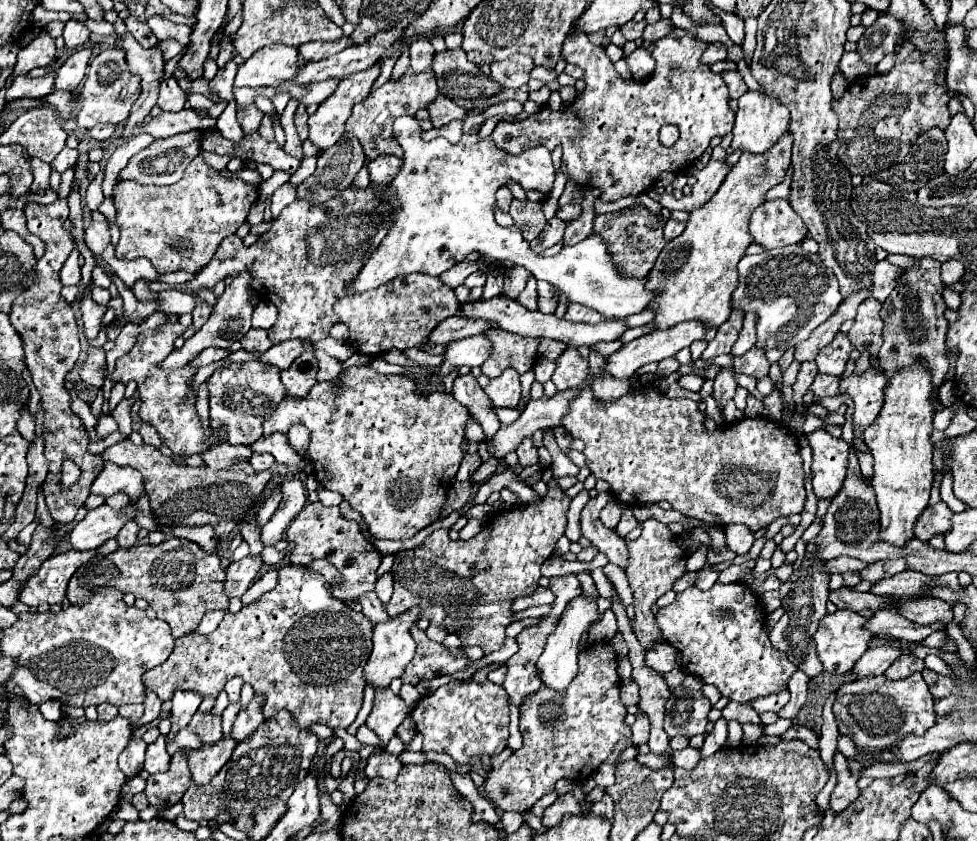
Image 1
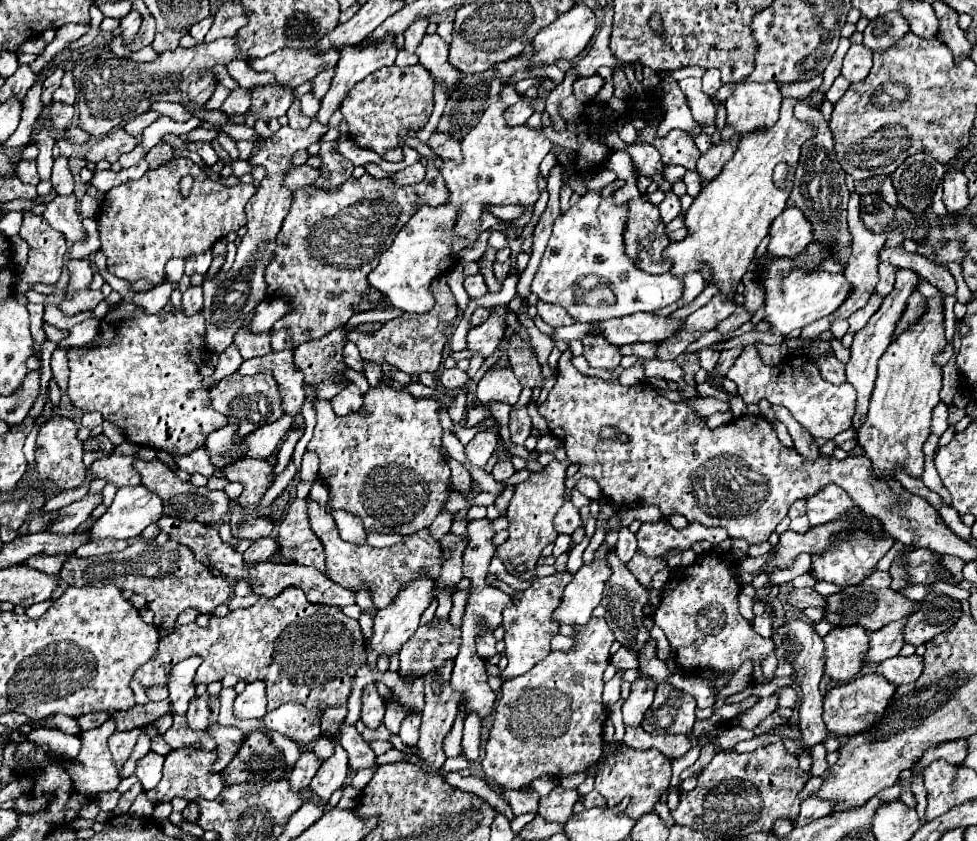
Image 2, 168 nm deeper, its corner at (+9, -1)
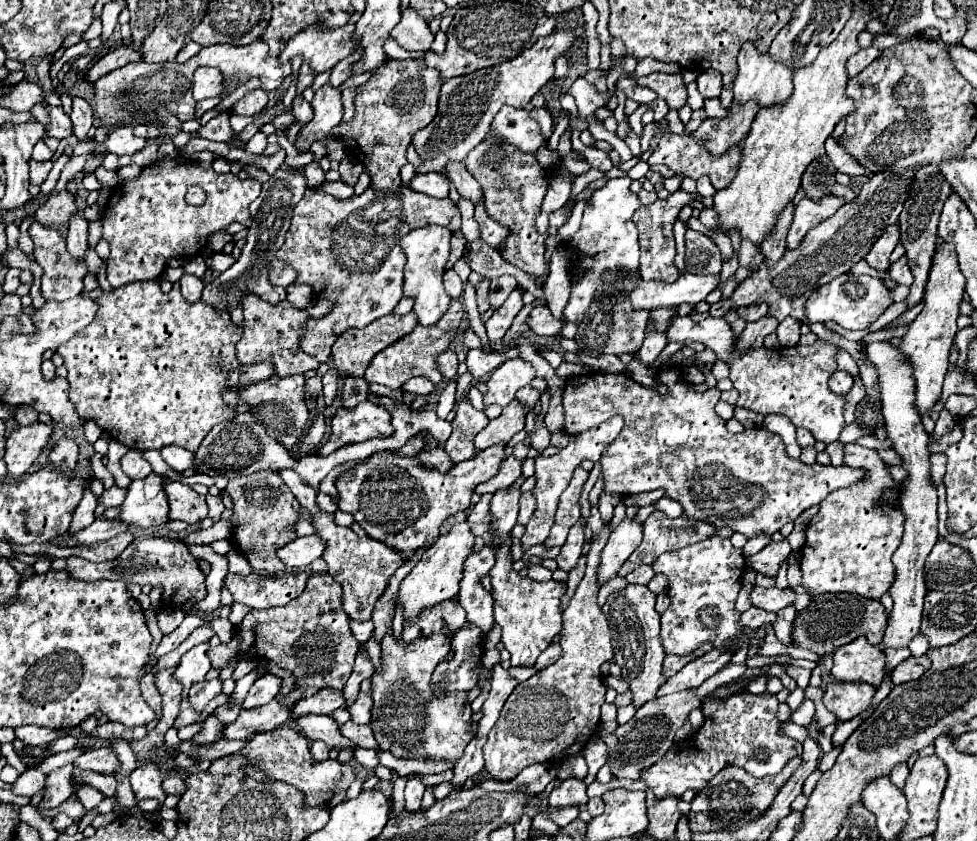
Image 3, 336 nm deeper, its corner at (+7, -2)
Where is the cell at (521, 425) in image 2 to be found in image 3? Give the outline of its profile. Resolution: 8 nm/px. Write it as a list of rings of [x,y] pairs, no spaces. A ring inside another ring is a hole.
[[[528,385],[528,387],[522,387],[522,391],[518,391],[516,399],[518,399],[524,407],[528,407],[528,409],[532,411],[534,405],[538,403],[538,399],[540,399],[540,393]]]

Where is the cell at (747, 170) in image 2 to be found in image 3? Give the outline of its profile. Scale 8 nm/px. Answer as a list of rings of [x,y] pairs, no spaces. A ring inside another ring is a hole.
[[[870,3],[864,9],[854,7],[852,17],[836,37],[836,41],[826,47],[818,59],[798,71],[794,71],[794,93],[782,107],[764,107],[758,111],[748,137],[742,143],[742,159],[738,173],[726,189],[718,189],[714,195],[714,211],[718,213],[718,233],[728,235],[736,229],[740,239],[752,241],[756,247],[774,229],[782,209],[792,203],[802,171],[812,159],[824,153],[824,141],[834,131],[836,123],[846,117],[854,103],[846,97],[844,89],[848,83],[846,61],[850,55],[858,53],[858,33],[866,29]]]

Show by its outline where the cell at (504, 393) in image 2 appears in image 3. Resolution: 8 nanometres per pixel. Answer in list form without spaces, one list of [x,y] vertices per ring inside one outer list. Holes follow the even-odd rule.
[[[522,359],[504,361],[486,381],[488,391],[484,395],[484,405],[498,403],[498,405],[506,407],[510,401],[514,401],[516,391],[526,387],[534,377],[536,377],[536,373],[530,363],[526,363]]]

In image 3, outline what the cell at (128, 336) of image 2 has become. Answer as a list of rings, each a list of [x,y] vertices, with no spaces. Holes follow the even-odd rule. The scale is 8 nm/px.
[[[138,281],[114,289],[112,293],[104,293],[96,301],[100,303],[100,309],[94,321],[58,347],[58,353],[68,367],[70,401],[74,403],[80,419],[96,419],[112,439],[128,445],[130,449],[146,451],[178,445],[192,453],[198,451],[202,439],[216,423],[228,421],[234,415],[250,409],[242,401],[238,401],[236,411],[226,407],[222,401],[222,389],[230,389],[226,375],[232,369],[242,367],[244,377],[236,387],[232,387],[234,391],[246,383],[262,381],[274,375],[274,369],[268,363],[240,365],[234,345],[240,339],[242,329],[234,327],[228,313],[216,311],[202,301],[186,303],[178,287],[174,287],[170,293],[162,293],[158,281]]]

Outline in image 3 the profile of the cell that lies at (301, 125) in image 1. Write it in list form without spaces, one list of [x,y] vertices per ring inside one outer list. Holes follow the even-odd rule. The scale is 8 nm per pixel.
[[[296,97],[296,99],[294,99],[292,113],[296,115],[296,119],[298,119],[302,125],[306,125],[306,123],[310,123],[310,119],[312,119],[312,105],[310,105],[308,101],[304,101],[302,97]]]

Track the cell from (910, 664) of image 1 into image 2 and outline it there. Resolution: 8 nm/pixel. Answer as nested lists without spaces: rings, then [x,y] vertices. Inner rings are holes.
[[[912,654],[908,658],[894,656],[894,658],[888,658],[876,666],[876,672],[896,686],[916,682],[918,676],[922,674],[922,670],[924,670],[922,656],[916,656],[916,654]]]

